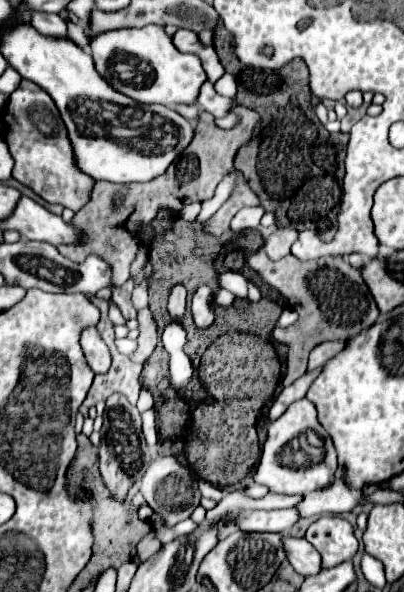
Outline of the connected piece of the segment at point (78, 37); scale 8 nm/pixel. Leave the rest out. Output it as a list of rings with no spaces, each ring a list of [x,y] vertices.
[[[66,19],[66,22],[68,26],[70,26],[70,28],[68,28],[70,40],[72,40],[74,44],[82,46],[86,52],[90,52],[90,40],[88,40],[88,36],[84,34],[84,28],[82,28],[80,24],[76,24],[76,22],[72,22],[72,20]]]

